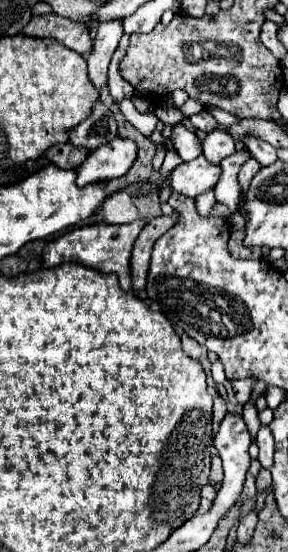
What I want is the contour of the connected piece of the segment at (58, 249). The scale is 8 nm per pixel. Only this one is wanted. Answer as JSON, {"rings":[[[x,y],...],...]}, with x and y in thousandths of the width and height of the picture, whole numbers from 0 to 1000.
{"rings":[[[476,397],[462,404],[441,408],[372,408],[372,404],[316,404],[316,408],[288,408],[267,415],[233,418],[226,426],[212,426],[205,433],[184,433],[163,440],[156,455],[149,455],[149,473],[142,484],[191,484],[212,476],[274,476],[295,480],[309,487],[330,487],[344,495],[392,495],[406,498],[420,520],[441,527],[455,524],[455,509],[448,509],[448,458],[462,447],[462,437],[476,433],[483,418],[503,411],[517,397]]]}

